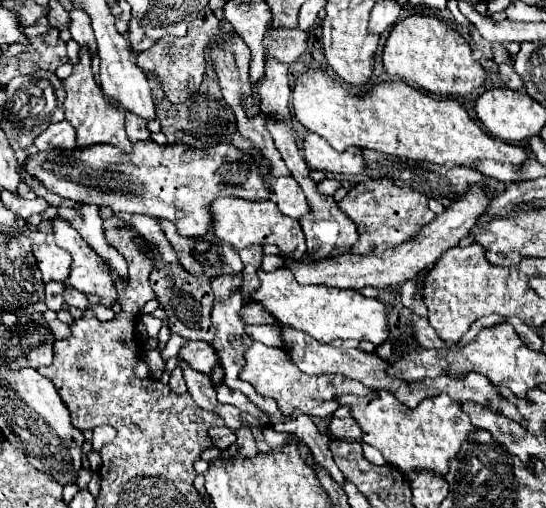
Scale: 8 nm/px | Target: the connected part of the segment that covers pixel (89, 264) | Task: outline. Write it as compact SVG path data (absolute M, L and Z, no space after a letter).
M55 217L51 221L55 243L67 249L73 257L69 285L81 293L93 293L99 297L99 305L113 307L117 303L117 287L113 277L109 275L105 263L97 257L97 253L85 243L85 239L71 227L69 221Z

